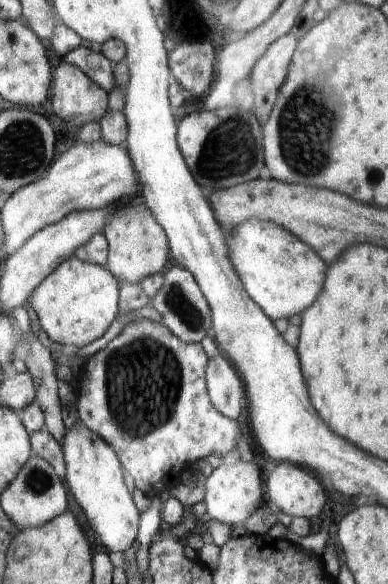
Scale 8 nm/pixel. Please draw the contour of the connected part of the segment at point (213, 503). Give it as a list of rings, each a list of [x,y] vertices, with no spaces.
[[[236,461],[232,464],[220,464],[214,468],[205,483],[206,515],[213,520],[233,528],[244,525],[246,520],[256,511],[262,501],[262,477],[260,469],[254,462]]]

